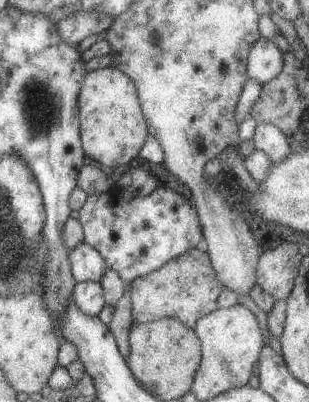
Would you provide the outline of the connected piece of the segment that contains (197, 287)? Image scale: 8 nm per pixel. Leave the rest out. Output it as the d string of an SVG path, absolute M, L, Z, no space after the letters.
M196 248L191 249L177 258L168 260L149 274L131 281L130 312L137 323L171 317L193 330L199 318L218 308L217 299L222 287L211 266L208 254Z

